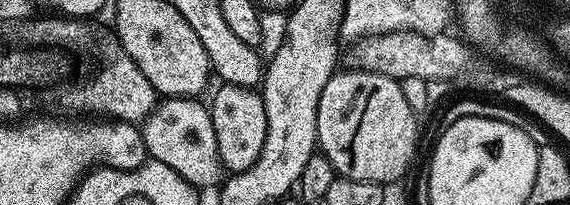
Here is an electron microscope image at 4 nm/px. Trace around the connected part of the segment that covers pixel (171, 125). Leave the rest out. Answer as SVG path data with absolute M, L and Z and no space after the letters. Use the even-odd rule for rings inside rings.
M167 96L156 101L150 114L141 123L143 143L148 155L161 164L169 164L191 186L218 187L224 173L217 152L217 136L213 132L210 109L199 103L198 97L178 98Z

